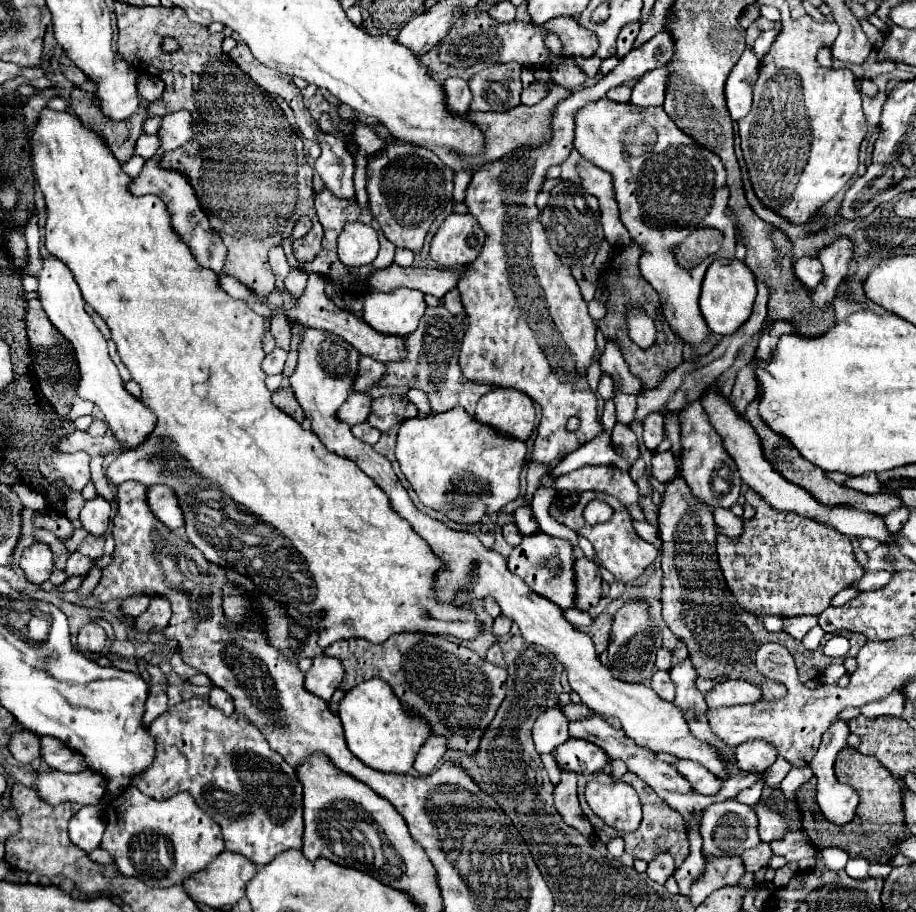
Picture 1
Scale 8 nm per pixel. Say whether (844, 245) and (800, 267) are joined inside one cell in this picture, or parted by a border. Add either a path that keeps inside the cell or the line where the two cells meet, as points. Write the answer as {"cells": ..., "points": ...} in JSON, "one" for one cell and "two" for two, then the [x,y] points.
{"cells":"two","points":[[813,291],[820,285],[821,279],[823,278],[823,266],[818,257]]}

